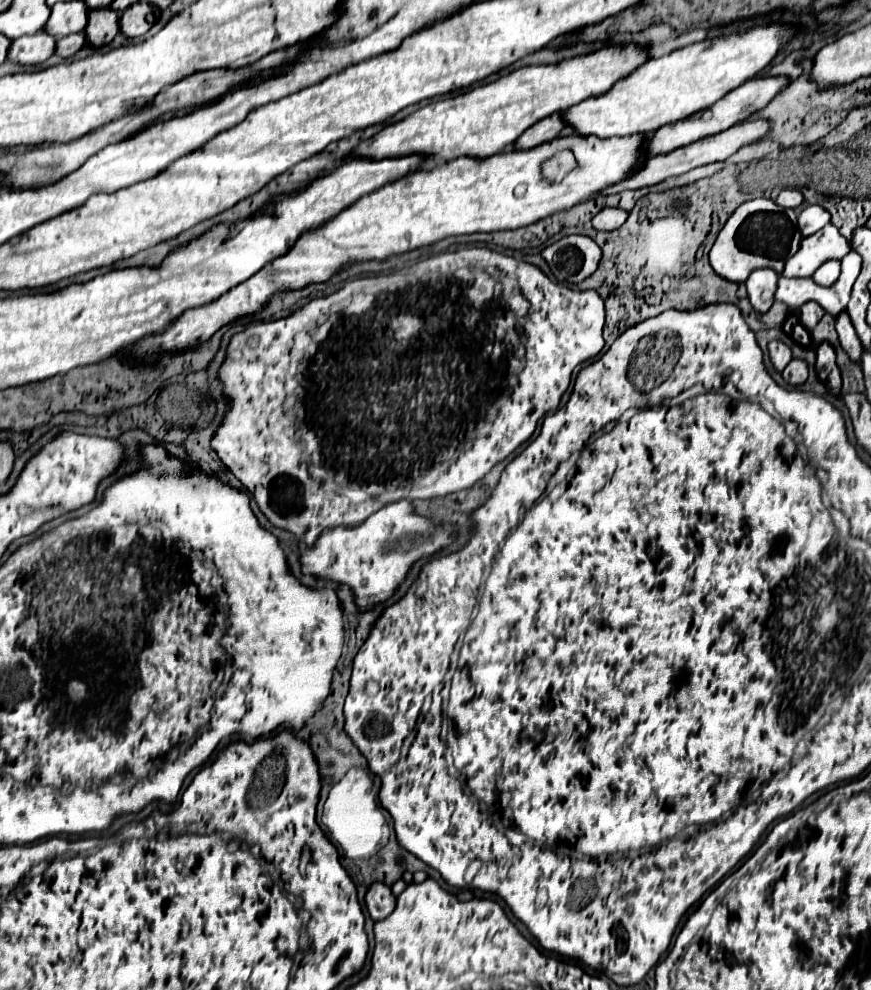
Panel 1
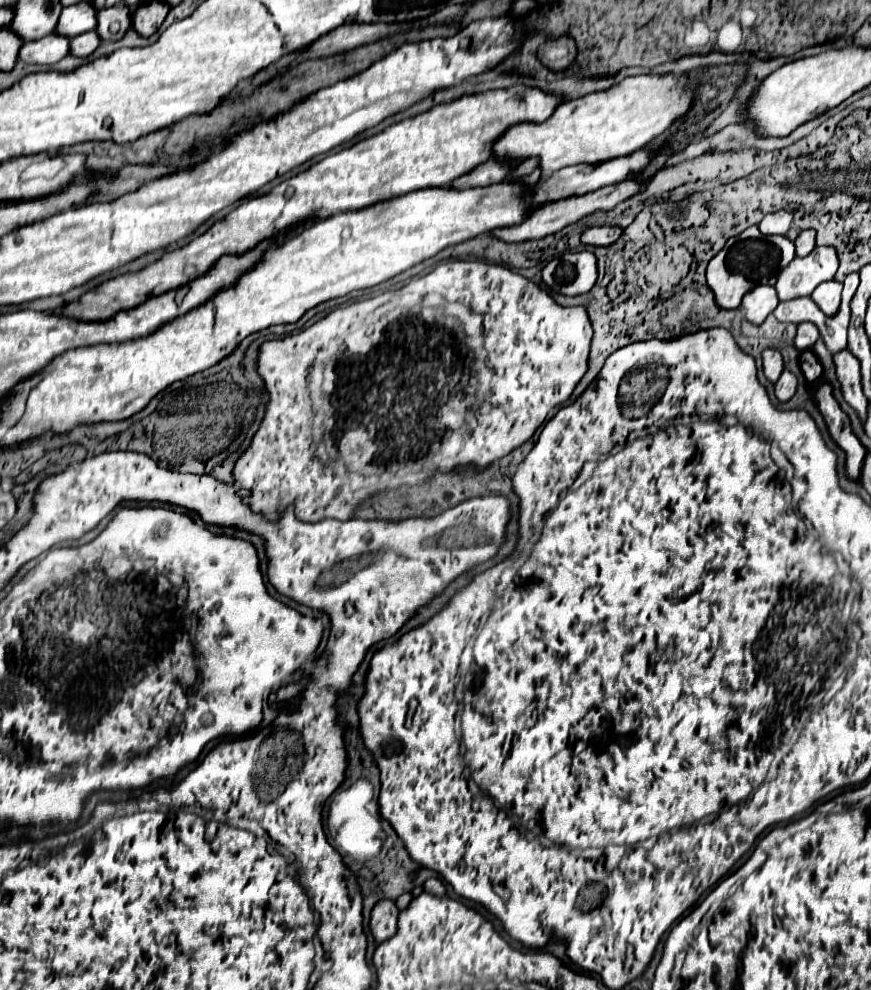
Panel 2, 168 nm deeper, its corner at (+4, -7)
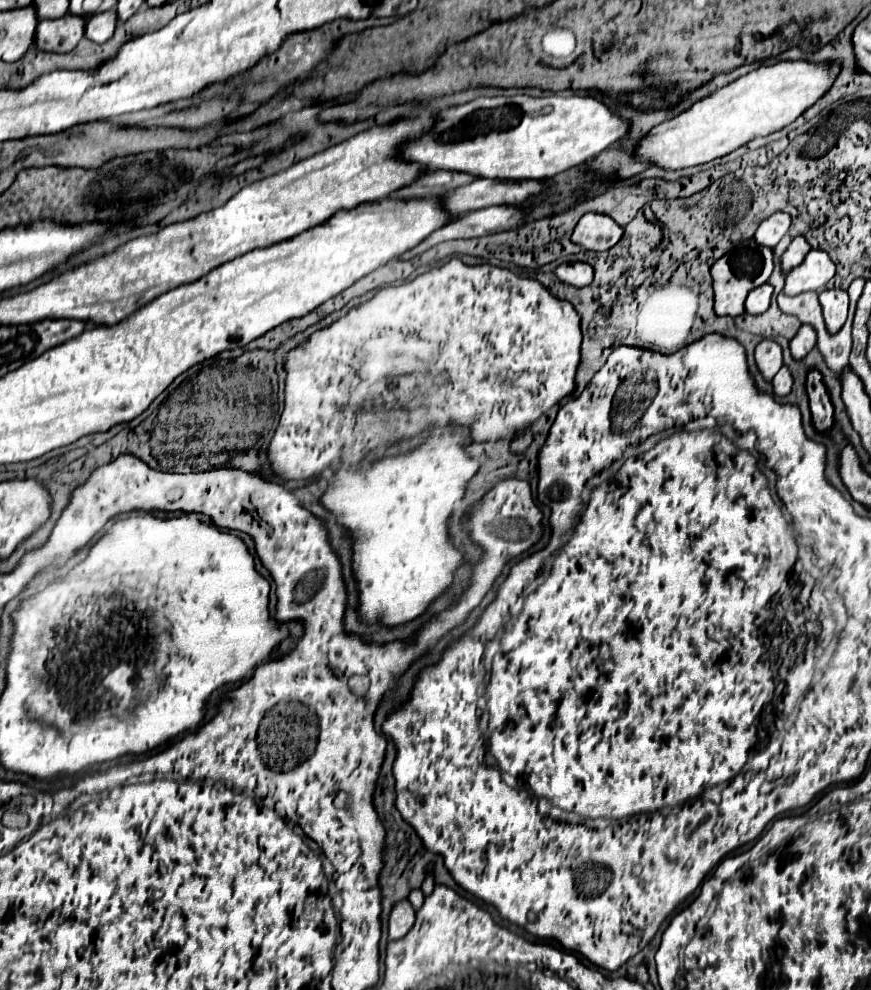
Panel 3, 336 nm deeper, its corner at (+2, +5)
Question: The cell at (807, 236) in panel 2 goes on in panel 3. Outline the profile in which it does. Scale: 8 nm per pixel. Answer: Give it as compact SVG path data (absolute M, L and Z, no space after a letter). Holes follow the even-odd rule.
M797 236L791 242L791 246L785 250L785 254L781 256L781 274L787 276L793 268L797 268L797 264L801 264L801 260L805 260L809 250L811 250L811 246L807 244L807 240L803 236Z

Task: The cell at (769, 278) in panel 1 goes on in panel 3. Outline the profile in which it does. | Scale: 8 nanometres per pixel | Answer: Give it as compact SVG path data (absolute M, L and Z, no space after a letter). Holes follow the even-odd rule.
M763 284L759 288L755 288L747 300L745 300L745 310L747 314L763 314L769 308L771 302L771 294L773 294L773 286L771 284Z

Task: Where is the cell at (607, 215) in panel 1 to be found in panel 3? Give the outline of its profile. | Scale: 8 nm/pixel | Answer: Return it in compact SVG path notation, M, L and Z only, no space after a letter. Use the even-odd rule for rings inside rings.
M585 214L571 236L573 244L579 244L583 250L605 252L613 248L623 236L623 228L605 214Z

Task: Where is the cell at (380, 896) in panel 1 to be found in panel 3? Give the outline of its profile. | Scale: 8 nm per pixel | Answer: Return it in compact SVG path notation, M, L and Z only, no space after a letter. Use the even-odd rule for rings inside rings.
M409 900L399 902L389 916L389 940L403 938L415 924L415 910Z

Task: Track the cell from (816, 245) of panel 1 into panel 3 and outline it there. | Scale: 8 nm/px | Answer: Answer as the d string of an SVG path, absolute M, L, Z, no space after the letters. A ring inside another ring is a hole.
M811 250L801 266L791 270L785 278L785 294L797 296L801 292L819 290L835 276L835 264L823 250Z

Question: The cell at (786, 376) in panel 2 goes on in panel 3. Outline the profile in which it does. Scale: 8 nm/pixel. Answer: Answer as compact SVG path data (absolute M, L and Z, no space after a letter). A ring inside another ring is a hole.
M783 366L783 368L775 374L775 378L771 380L771 384L773 384L773 392L775 392L777 396L787 396L787 394L791 392L793 378L791 378L787 366Z

